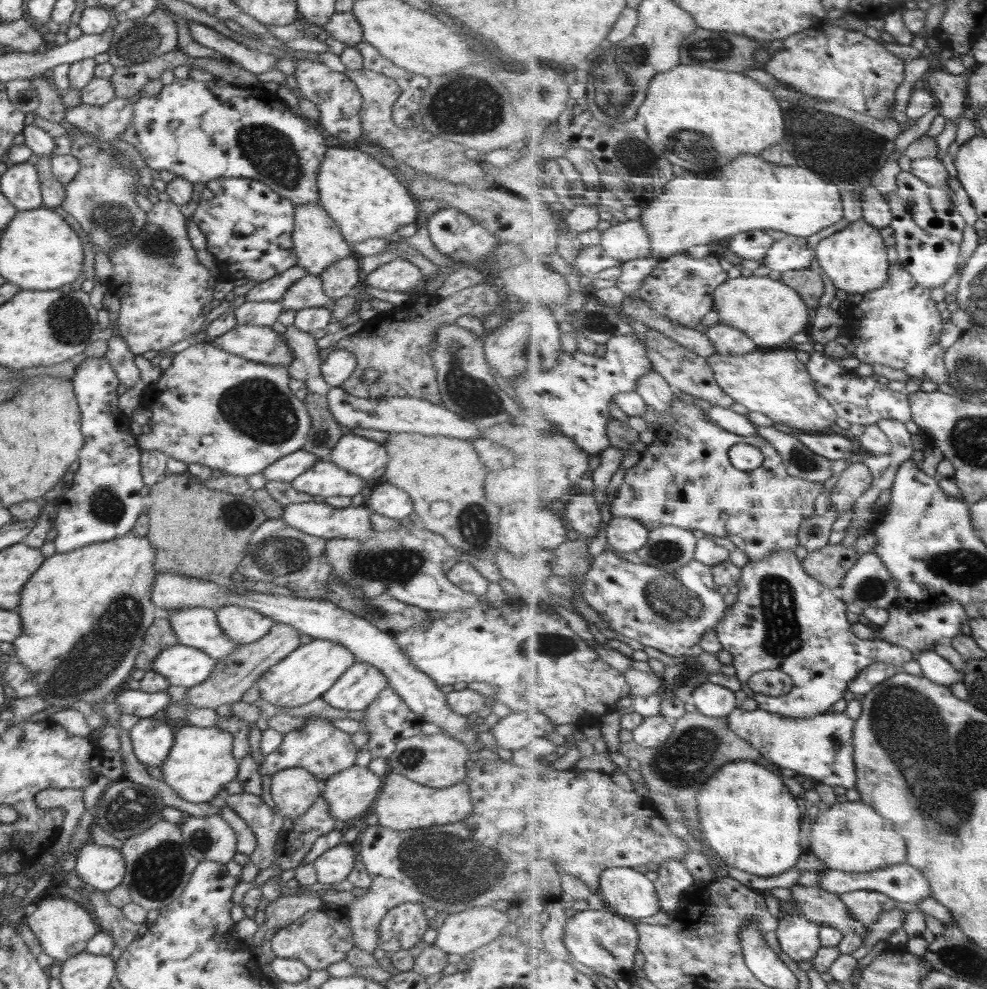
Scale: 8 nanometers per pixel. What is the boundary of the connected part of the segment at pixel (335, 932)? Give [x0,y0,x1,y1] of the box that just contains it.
[271,909,355,972]

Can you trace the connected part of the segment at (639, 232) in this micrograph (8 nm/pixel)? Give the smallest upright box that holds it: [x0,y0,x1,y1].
[599,220,654,261]

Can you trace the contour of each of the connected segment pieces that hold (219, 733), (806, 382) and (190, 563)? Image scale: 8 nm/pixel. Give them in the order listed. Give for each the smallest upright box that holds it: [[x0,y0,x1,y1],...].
[[163,724,239,802],[707,348,838,432],[148,471,268,584]]

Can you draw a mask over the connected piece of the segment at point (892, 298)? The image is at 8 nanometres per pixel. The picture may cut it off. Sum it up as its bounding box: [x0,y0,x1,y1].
[853,264,950,385]

